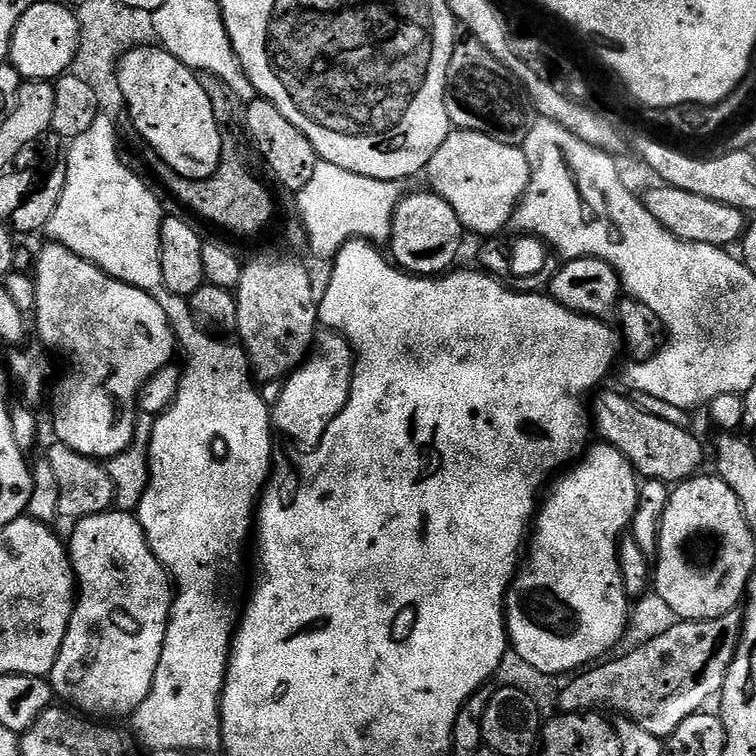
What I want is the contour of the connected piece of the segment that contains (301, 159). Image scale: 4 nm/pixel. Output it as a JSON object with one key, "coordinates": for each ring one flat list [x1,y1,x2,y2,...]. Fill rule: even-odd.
{"coordinates":[[257,98,246,105,243,126,248,127,248,132,252,135,252,140,256,143,256,148,260,151,260,156,264,159,266,167,272,171,272,176,284,188,289,188,292,194,299,194,308,185,310,178,314,178,314,166,318,162,318,157,314,146,310,146,310,138,274,106,274,102]]}

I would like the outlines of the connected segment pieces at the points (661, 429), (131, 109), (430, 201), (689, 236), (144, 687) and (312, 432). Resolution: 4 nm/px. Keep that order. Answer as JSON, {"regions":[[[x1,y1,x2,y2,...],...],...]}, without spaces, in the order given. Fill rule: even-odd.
{"regions":[[[623,391,603,392,590,404,590,416,594,421,595,431,597,428,600,431,599,439,618,449,641,477,662,480,669,486,675,486,691,480,703,469,700,467,704,464,704,448,692,430,674,426,674,422,666,422,654,414,643,412,635,399,629,398]],[[149,46,126,52,116,66,116,74,126,115,132,119,137,134,160,155,159,159,180,176,191,180,205,180,213,176,218,170,221,158,226,154,223,136,225,133,215,120,214,108,206,91,199,85,197,73,187,68,178,58,174,58,174,54,165,52,163,47]],[[431,190,401,195,392,215,390,256,403,271,409,274,435,278,447,273,453,267,460,243,466,237,466,229,460,223,458,214,442,197]],[[655,186,648,193,643,193,644,209,670,234,679,240,691,244,709,244,727,249,741,239,746,231,746,216,734,206,726,206,722,202,714,202,710,198,698,198,698,194,690,194,686,190,678,190,667,186]],[[116,511,99,512,93,516,87,516,86,518,75,521,73,528,76,529,72,532,72,541,69,539,66,547,72,561,74,580,78,585,78,599,75,601,72,609,72,617,68,623,66,638,62,642,60,653,50,673,50,683,53,693,59,699,61,696,62,699,69,700,72,704,77,704,77,706,72,706,75,706,81,713,87,714,92,718,108,718,104,716,125,716,125,718,128,718,135,713,138,706,142,706,142,702,150,694,150,690,152,689,154,674,158,670,158,658,162,658,162,646,166,638,166,630,168,629,168,615,172,612,172,601,174,599,174,581,169,576,167,570,160,565,158,558,150,550,148,539,142,530,140,521,136,519,131,511]],[[319,329,313,340,313,352,285,381,278,402,271,407,273,427,304,445,302,447,315,448,334,418,345,408,352,392,354,372,355,352,349,341,332,329]]]}

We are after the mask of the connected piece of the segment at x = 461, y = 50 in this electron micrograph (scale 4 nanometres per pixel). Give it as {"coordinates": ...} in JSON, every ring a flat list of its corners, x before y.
{"coordinates":[[471,38,461,39,457,43,450,58,450,70,446,70,446,114,453,129,486,134,498,142,515,148,521,147,526,142,532,125,538,119,528,92,517,82,515,75,505,68,502,62,498,62,498,58,494,58,494,54,486,50,486,46]]}

